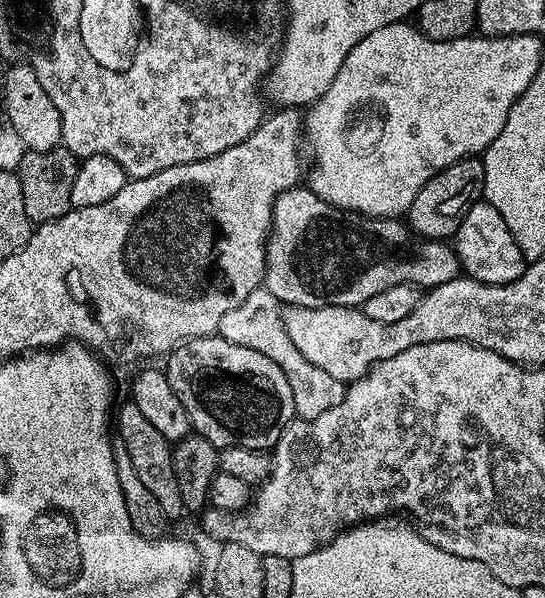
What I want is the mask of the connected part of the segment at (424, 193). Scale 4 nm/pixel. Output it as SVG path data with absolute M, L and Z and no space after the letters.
M481 158L457 160L439 174L435 174L415 194L407 213L407 224L420 239L426 242L456 237L470 204L482 195L485 182L485 161Z

